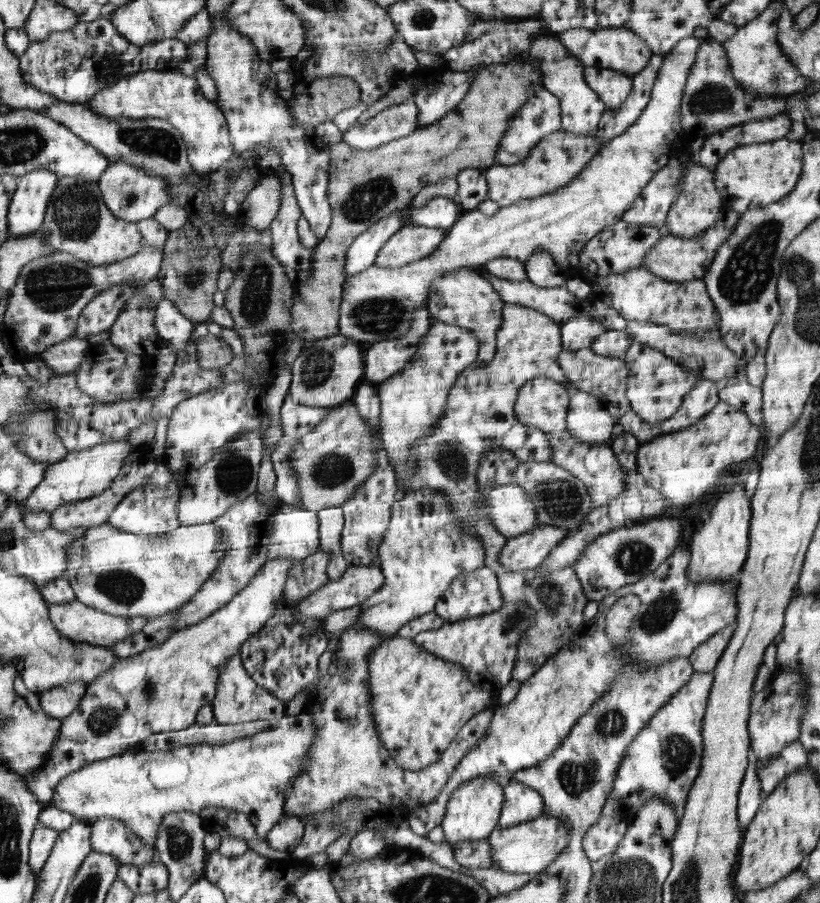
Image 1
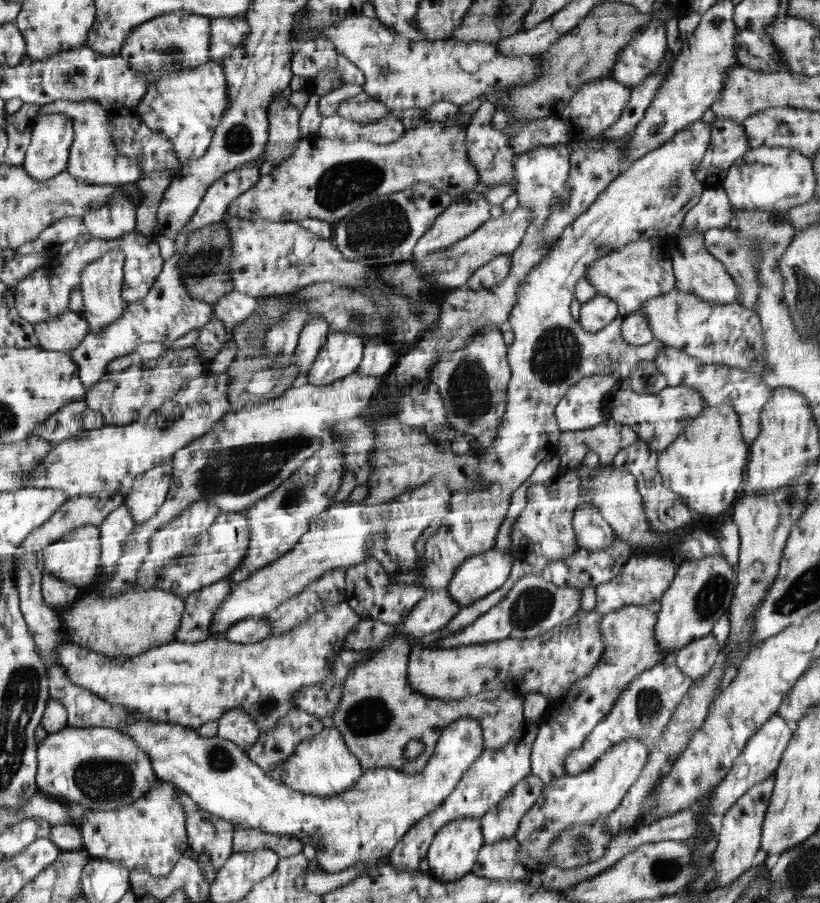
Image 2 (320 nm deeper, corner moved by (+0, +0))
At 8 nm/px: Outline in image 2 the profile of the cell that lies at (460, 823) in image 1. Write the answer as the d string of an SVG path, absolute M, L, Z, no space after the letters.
M459 818L444 826L437 836L433 838L429 846L428 861L429 872L433 877L442 882L454 882L466 877L472 872L473 866L477 862L478 853L484 848L485 837L481 831L479 818Z

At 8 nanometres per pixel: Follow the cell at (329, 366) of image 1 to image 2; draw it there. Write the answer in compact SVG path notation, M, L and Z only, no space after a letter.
M328 333L326 344L309 370L307 382L316 386L331 385L348 377L361 365L364 350L364 342L358 335Z

